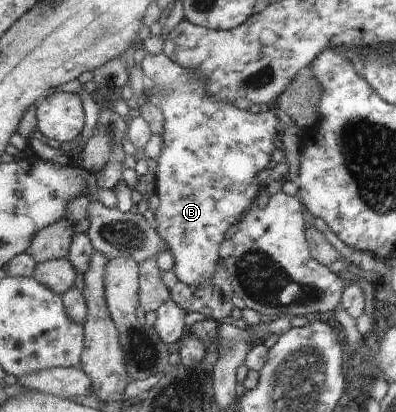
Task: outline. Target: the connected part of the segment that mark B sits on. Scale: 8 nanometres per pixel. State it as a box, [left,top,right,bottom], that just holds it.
[141,52,276,286]

